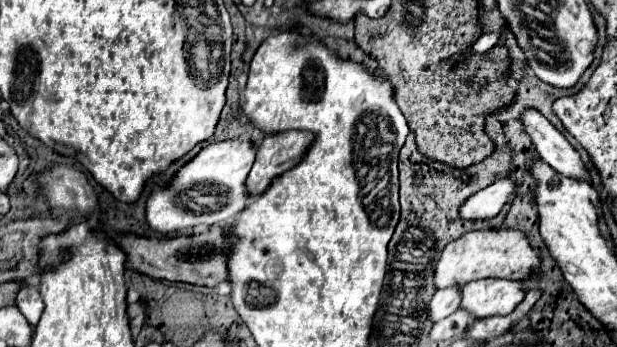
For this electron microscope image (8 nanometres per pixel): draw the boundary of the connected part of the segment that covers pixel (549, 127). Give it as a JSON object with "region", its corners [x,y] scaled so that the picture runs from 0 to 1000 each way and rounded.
{"region":[[[853,308],[843,326],[843,349],[878,464],[885,464],[908,504],[930,516],[953,516],[937,435],[872,314]]]}

